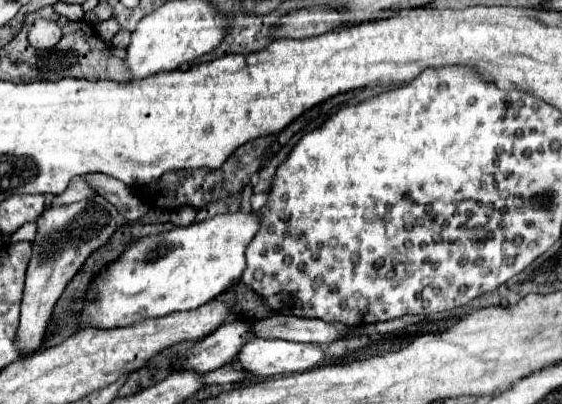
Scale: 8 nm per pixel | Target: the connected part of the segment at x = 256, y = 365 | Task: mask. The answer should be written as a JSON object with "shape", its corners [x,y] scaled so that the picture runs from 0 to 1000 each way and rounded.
{"shape":[[[447,837],[418,886],[418,901],[454,931],[496,931],[546,921],[582,891],[582,871],[560,851]]]}

